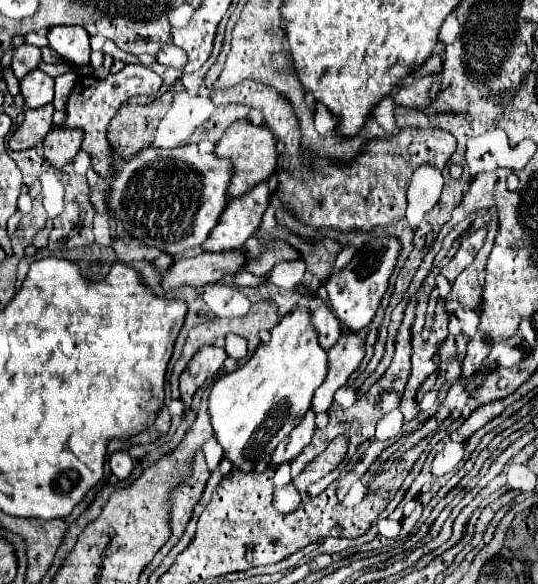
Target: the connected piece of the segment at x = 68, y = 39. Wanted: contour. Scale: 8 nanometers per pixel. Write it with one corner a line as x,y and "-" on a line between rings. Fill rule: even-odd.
61,25
51,27
47,33
49,47
57,51
67,63
73,65
89,65
89,35
79,25

